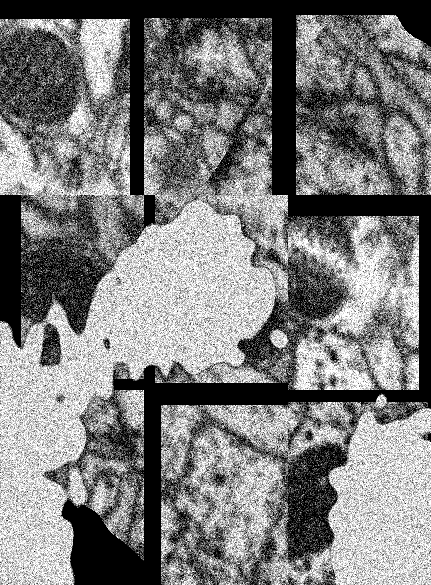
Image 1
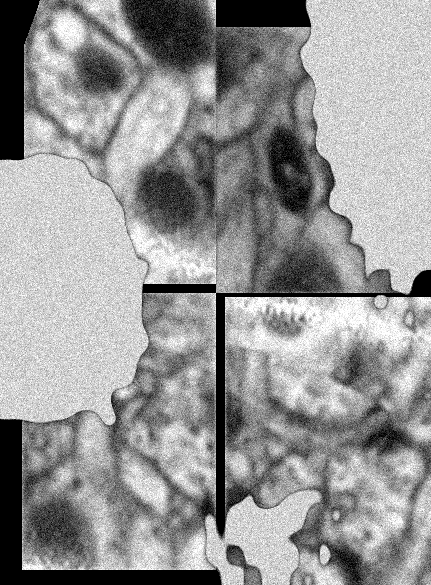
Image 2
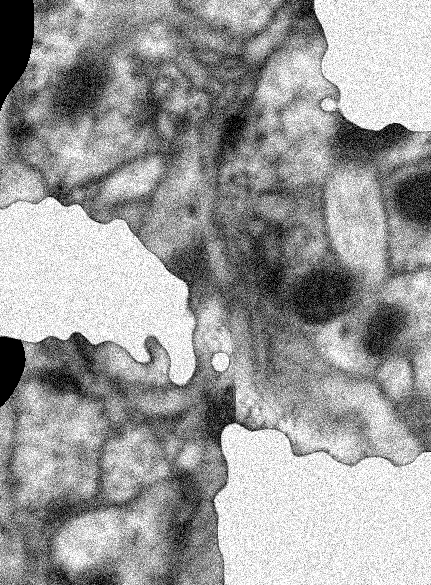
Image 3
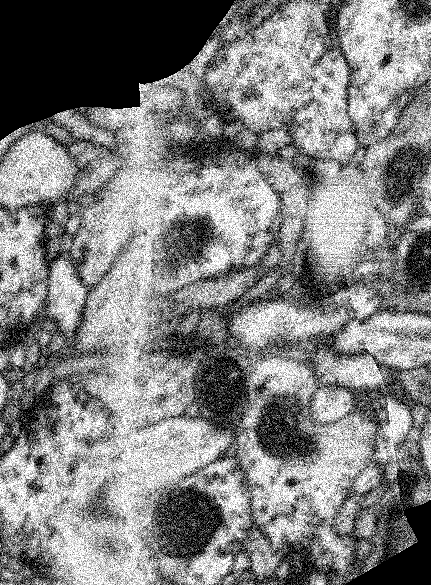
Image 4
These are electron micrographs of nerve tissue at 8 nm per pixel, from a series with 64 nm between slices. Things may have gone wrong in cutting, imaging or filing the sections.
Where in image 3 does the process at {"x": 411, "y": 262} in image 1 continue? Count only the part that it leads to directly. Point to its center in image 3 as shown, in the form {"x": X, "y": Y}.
{"x": 136, "y": 181}

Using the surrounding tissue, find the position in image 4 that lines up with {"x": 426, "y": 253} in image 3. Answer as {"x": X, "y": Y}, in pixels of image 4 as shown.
{"x": 236, "y": 495}

